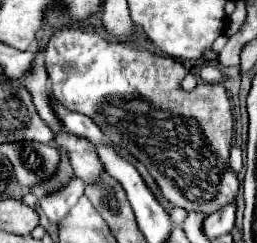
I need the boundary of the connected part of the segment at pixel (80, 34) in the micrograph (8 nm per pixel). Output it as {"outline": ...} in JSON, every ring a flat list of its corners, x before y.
{"outline":[[73,23,53,31,45,49,45,67,51,79,53,99,69,111,91,117,111,143,121,145,123,151,141,161,159,185,161,195,171,205,211,215,211,211,217,211,225,203,235,199,239,181,229,167,229,149,233,143,233,113,223,85,199,83,195,89,183,91,181,81,185,79,185,67,179,61,153,55,135,39,107,39,107,35,97,33,89,25]]}

